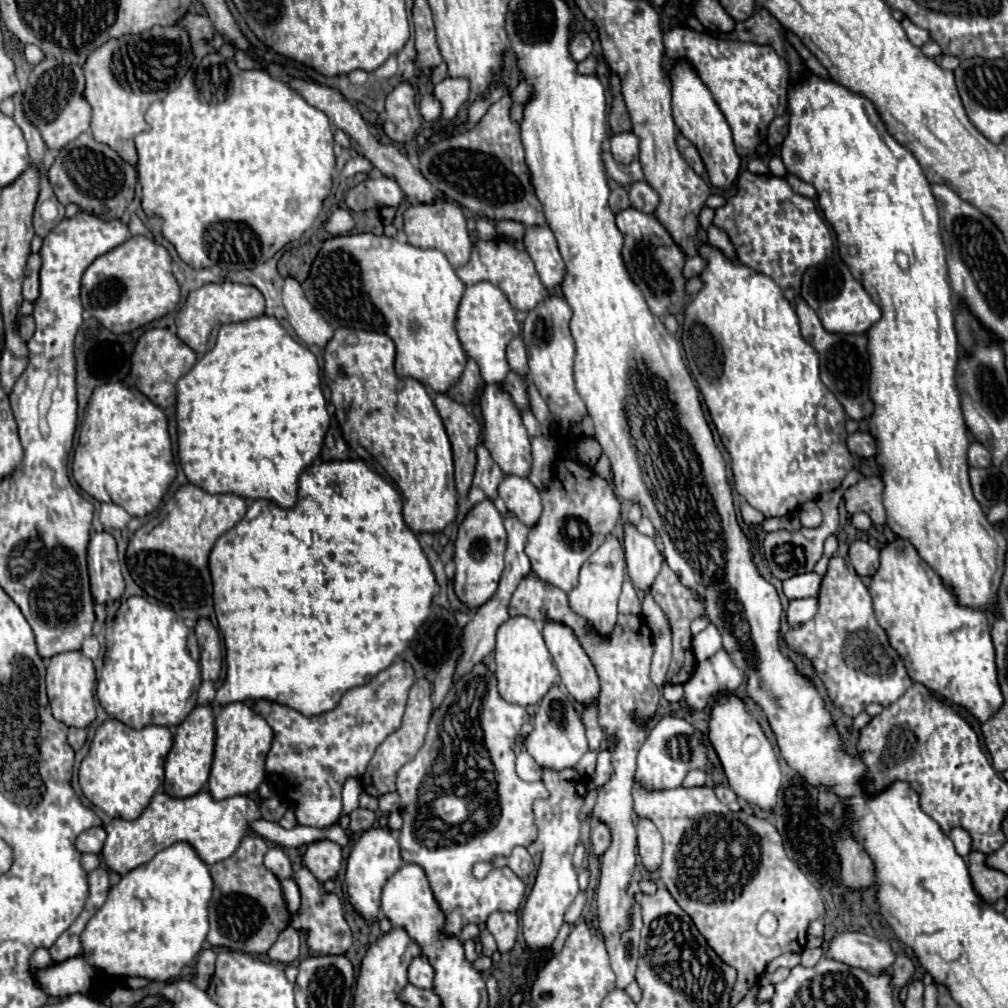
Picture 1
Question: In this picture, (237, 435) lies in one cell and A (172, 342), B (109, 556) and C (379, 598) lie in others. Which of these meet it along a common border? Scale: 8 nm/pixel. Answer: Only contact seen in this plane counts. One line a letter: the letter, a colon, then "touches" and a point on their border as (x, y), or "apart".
A: touches (179, 378)
B: apart
C: touches (296, 495)

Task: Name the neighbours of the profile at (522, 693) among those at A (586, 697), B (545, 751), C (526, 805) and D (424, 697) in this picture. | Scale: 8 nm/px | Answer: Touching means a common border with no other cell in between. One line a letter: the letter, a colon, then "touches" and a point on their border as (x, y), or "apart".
A: touches (549, 652)
B: touches (546, 693)
C: touches (502, 696)
D: apart

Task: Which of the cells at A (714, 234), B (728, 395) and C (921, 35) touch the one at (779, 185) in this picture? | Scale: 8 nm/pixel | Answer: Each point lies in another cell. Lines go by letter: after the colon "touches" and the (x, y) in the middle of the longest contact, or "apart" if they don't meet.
A: touches (728, 238)
B: touches (762, 274)
C: apart

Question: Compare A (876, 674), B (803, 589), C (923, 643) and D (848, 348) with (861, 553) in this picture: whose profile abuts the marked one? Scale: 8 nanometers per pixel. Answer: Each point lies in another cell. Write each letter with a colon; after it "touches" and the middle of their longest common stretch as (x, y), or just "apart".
A: touches (852, 566)
B: apart
C: touches (879, 562)
D: apart

